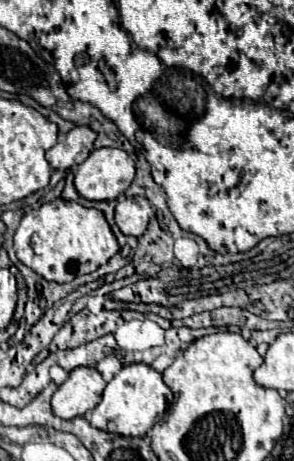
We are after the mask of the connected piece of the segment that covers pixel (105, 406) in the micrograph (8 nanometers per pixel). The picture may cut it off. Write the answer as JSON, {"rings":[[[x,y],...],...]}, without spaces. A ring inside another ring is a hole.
{"rings":[[[130,363],[124,365],[122,371],[106,385],[102,393],[102,401],[90,413],[90,423],[96,429],[118,433],[124,437],[144,437],[150,427],[164,415],[168,407],[168,397],[172,397],[170,387],[162,381],[162,375],[154,371],[150,365]]]}

